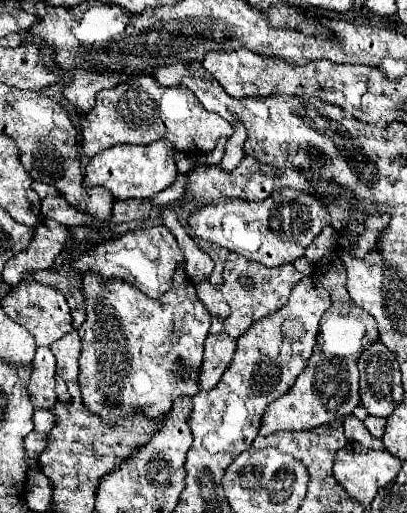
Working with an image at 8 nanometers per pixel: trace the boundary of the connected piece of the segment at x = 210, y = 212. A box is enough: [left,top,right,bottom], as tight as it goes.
[189,188,329,268]

